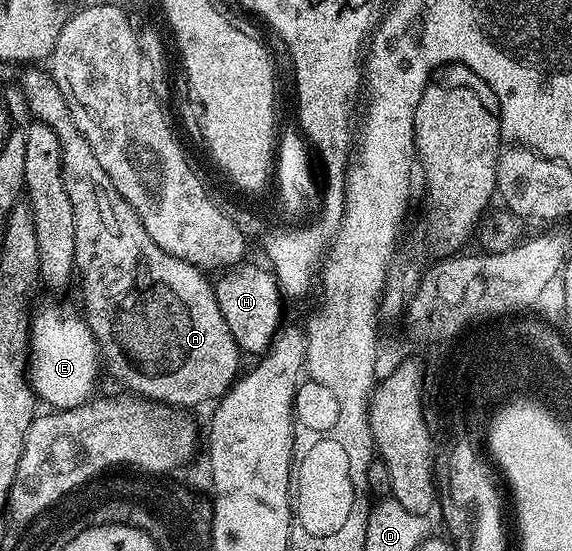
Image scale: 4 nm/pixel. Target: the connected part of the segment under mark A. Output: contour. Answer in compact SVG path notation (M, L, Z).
M30 66L20 80L20 87L24 90L24 98L28 98L28 106L30 107L30 115L37 123L52 126L52 134L56 134L56 138L60 140L60 158L62 159L62 177L64 178L64 190L68 190L68 202L72 202L72 222L74 223L74 266L76 269L77 279L82 279L82 304L84 315L86 317L86 325L92 330L92 334L98 343L98 350L101 359L110 367L110 372L122 384L127 384L131 393L137 394L139 397L147 400L159 402L161 404L169 404L179 410L190 410L193 404L202 404L205 400L211 402L217 401L226 395L231 384L234 383L239 375L238 356L240 357L240 349L236 341L232 338L232 330L228 330L228 322L224 322L224 314L220 314L220 306L216 302L216 294L210 278L206 278L207 273L201 268L197 268L195 264L189 264L186 260L176 258L172 254L168 254L164 250L160 250L160 246L156 246L156 242L152 242L152 238L148 238L148 230L144 230L144 222L140 222L140 218L136 214L136 210L132 210L132 206L128 206L128 202L124 202L124 198L120 194L120 190L116 190L116 186L112 186L112 178L108 178L108 174L104 174L104 166L100 166L100 162L96 159L96 154L92 150L92 146L88 146L88 138L84 138L84 134L76 126L76 122L72 118L72 110L68 110L68 102L64 102L64 94L60 94L60 86L56 86L54 79L50 77L49 71L40 69L38 66Z

